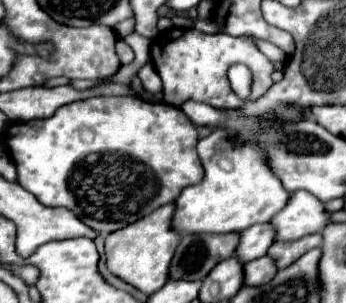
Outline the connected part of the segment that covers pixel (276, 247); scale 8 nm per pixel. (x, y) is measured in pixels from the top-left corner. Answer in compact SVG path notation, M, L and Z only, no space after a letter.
M310 234L296 242L274 242L268 248L268 256L274 260L278 270L284 270L292 262L296 262L302 254L306 254L308 250L312 250L320 244L322 244L322 234Z

